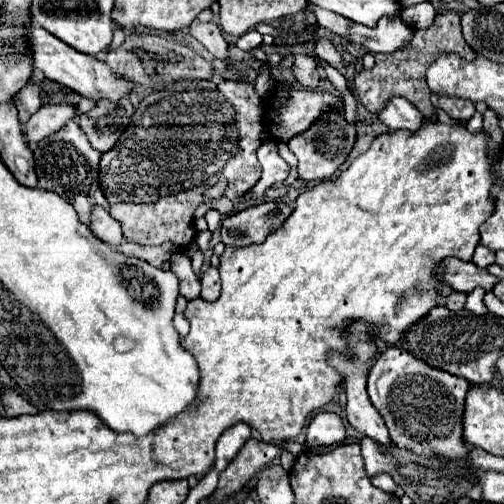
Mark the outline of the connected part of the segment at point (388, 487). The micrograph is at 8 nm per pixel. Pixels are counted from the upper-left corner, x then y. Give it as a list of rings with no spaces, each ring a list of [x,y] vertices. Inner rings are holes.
[[[377,474],[377,476],[373,476],[371,484],[381,488],[381,490],[385,490],[385,492],[395,492],[395,488],[397,488],[397,484],[393,482],[393,478],[389,474]]]

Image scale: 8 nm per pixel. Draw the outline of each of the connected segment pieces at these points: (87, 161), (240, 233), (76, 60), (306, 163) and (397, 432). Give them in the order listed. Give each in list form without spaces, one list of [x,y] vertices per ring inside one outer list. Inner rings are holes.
[[[69,120],[59,132],[47,136],[47,140],[41,140],[39,144],[33,146],[33,156],[35,156],[35,170],[39,178],[39,188],[55,192],[69,200],[73,208],[79,214],[79,222],[91,224],[91,210],[95,206],[109,208],[109,202],[105,200],[101,186],[99,186],[99,160],[101,152],[91,148],[87,136],[79,128],[75,120]]]
[[[265,202],[231,214],[221,224],[221,240],[227,246],[243,248],[249,244],[263,242],[275,232],[291,214],[285,202]]]
[[[29,24],[27,32],[29,32],[29,42],[31,42],[31,52],[33,52],[33,66],[35,66],[35,70],[41,70],[45,74],[45,78],[55,80],[95,102],[103,100],[103,98],[117,102],[117,100],[129,96],[129,92],[133,90],[133,84],[129,80],[125,80],[123,76],[119,76],[117,72],[113,72],[103,60],[75,52],[71,46],[63,44],[61,40],[55,40],[55,36],[49,36],[49,32],[45,32],[43,28],[39,28],[35,24]]]
[[[327,112],[327,116],[323,116],[323,120],[319,120],[319,124],[313,124],[307,132],[295,136],[287,144],[289,150],[297,156],[299,178],[305,180],[305,182],[331,178],[339,170],[339,166],[345,162],[345,158],[351,152],[351,148],[355,146],[355,138],[357,138],[357,132],[355,132],[353,126],[349,126],[345,122],[343,114]]]
[[[387,348],[371,366],[367,376],[367,394],[383,416],[395,446],[411,450],[425,458],[467,460],[469,448],[463,440],[463,410],[465,396],[471,384],[443,370],[431,368],[423,360],[405,352],[405,348]],[[401,384],[401,402],[395,398],[395,388]]]

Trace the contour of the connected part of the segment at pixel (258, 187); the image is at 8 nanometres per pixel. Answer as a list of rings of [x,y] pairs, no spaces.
[[[265,142],[257,150],[257,158],[263,168],[263,174],[261,174],[259,182],[249,190],[251,198],[263,198],[267,188],[283,182],[289,176],[289,164],[279,156],[275,142]]]

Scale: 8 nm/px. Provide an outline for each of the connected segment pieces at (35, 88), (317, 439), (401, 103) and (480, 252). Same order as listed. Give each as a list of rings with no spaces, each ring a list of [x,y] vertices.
[[[29,82],[15,98],[13,98],[17,110],[19,110],[19,122],[25,124],[31,114],[41,106],[41,98],[39,98],[39,84]]]
[[[321,412],[321,414],[313,416],[313,420],[307,426],[305,448],[339,444],[343,438],[345,438],[345,426],[343,426],[341,418],[333,412]]]
[[[405,98],[389,100],[387,108],[379,112],[379,118],[383,124],[387,124],[389,130],[419,130],[423,126],[423,114]]]
[[[479,244],[475,250],[475,256],[473,256],[473,262],[479,268],[489,268],[495,262],[495,252],[487,250],[483,244]]]

